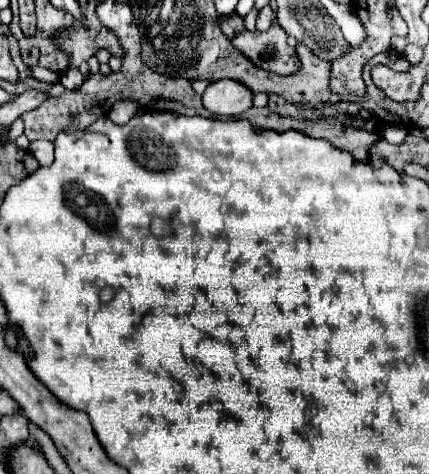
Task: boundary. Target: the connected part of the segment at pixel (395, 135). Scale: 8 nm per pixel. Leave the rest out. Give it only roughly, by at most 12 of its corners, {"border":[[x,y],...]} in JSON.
{"border":[[388,125],[382,133],[390,143],[402,143],[406,129],[400,125]]}

